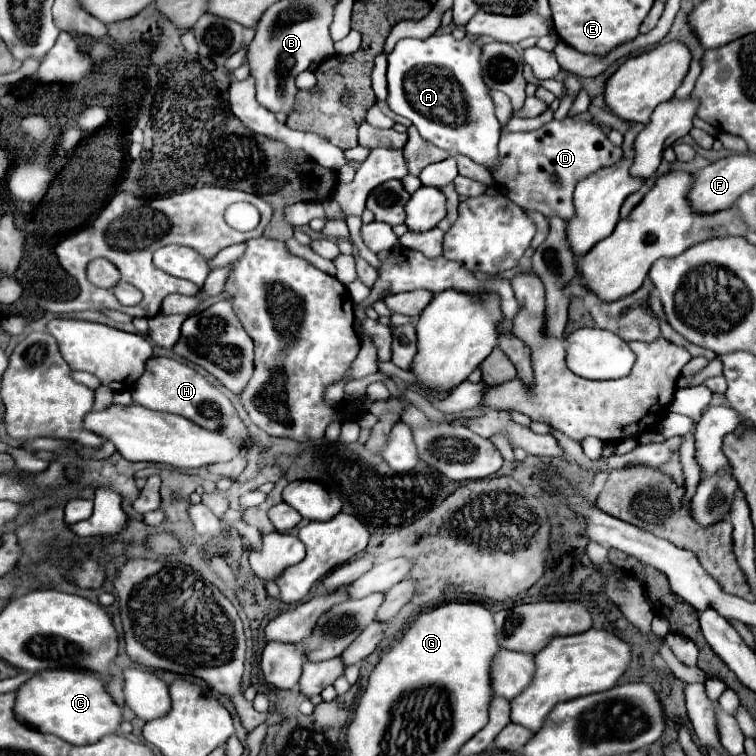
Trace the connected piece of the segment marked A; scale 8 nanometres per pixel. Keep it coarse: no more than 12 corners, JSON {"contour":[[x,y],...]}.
{"contour":[[400,39],[386,103],[492,169],[502,125],[478,45]]}

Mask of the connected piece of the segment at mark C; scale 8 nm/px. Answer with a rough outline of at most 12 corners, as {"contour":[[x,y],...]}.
{"contour":[[54,669],[16,691],[14,717],[88,745],[120,727],[98,677]]}

